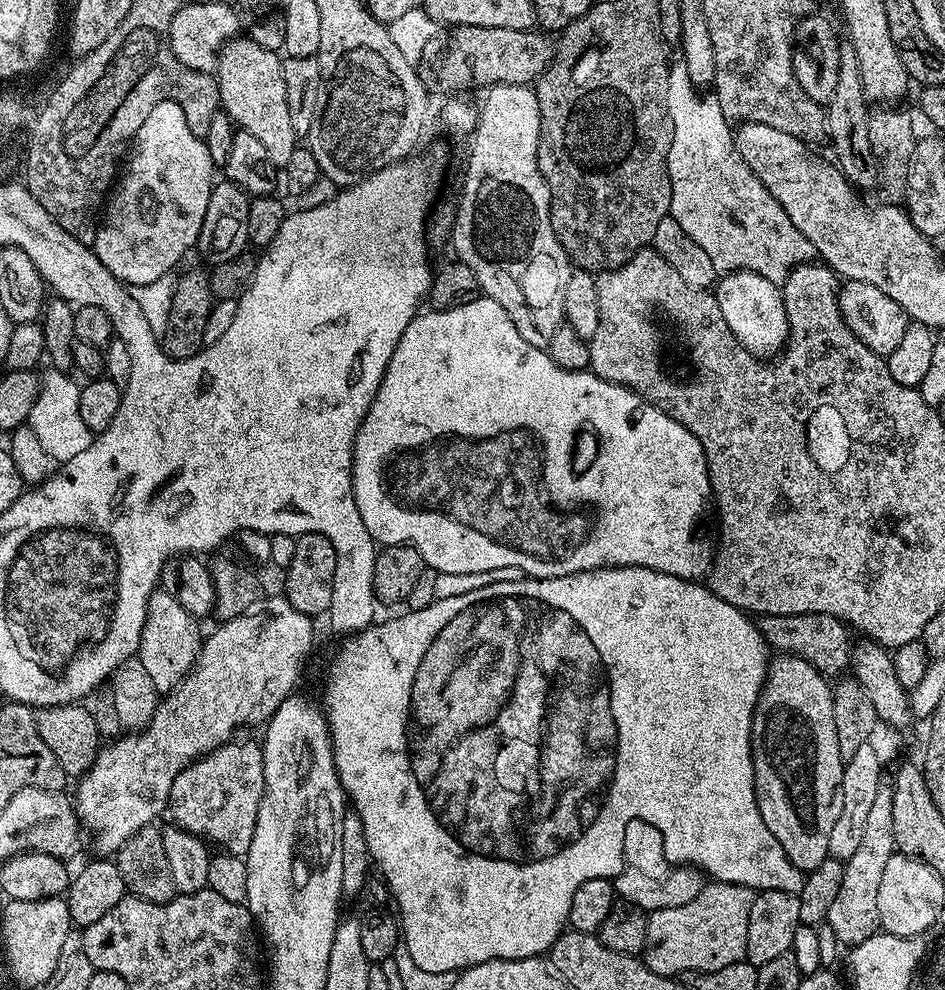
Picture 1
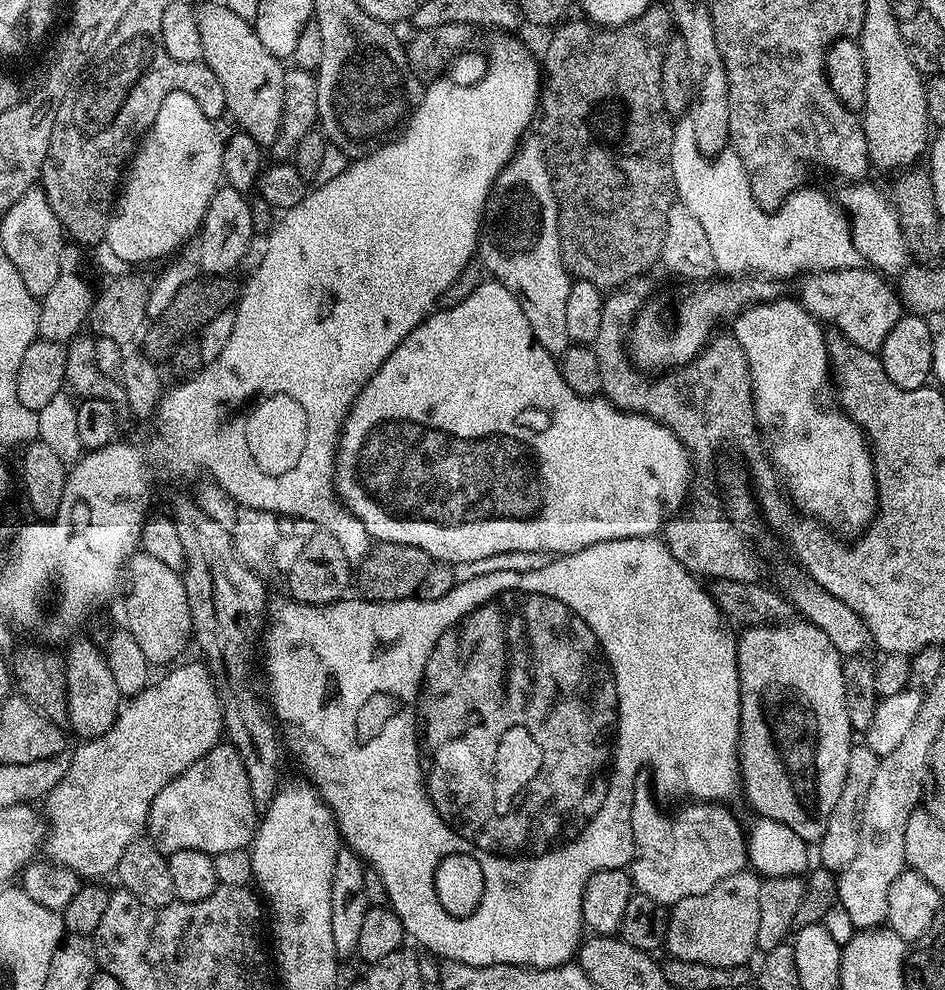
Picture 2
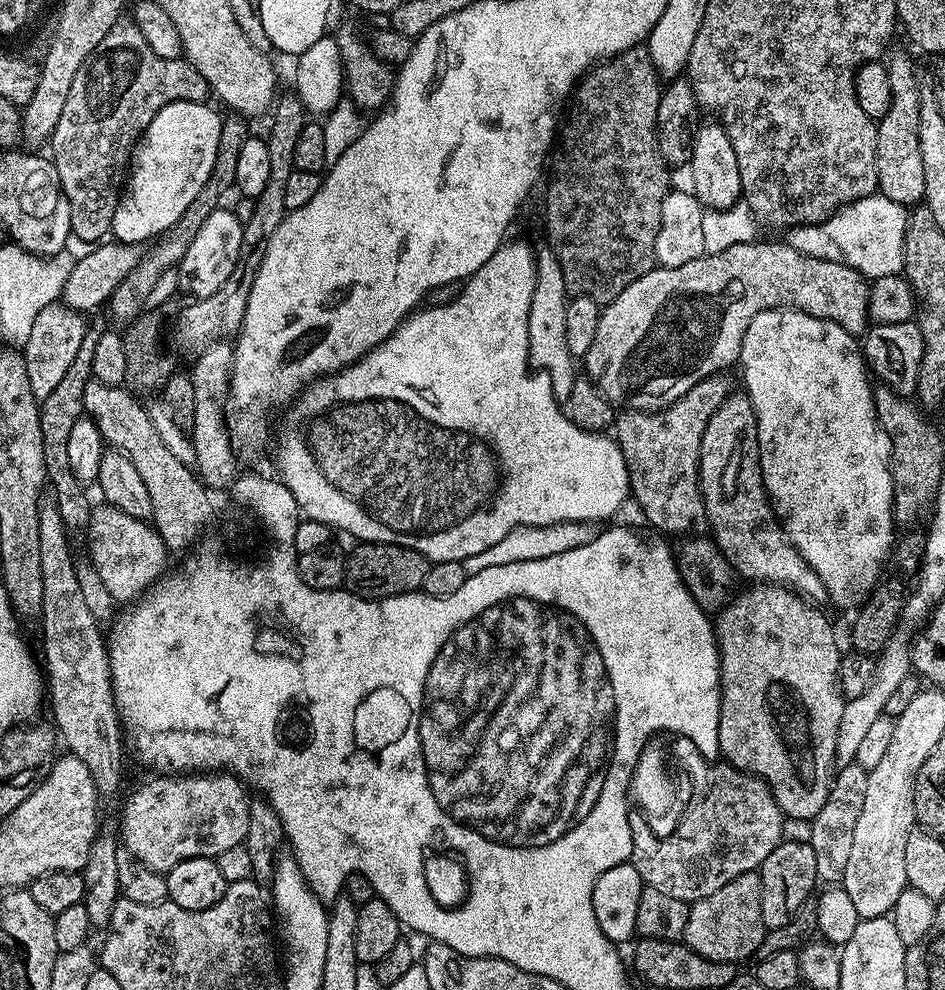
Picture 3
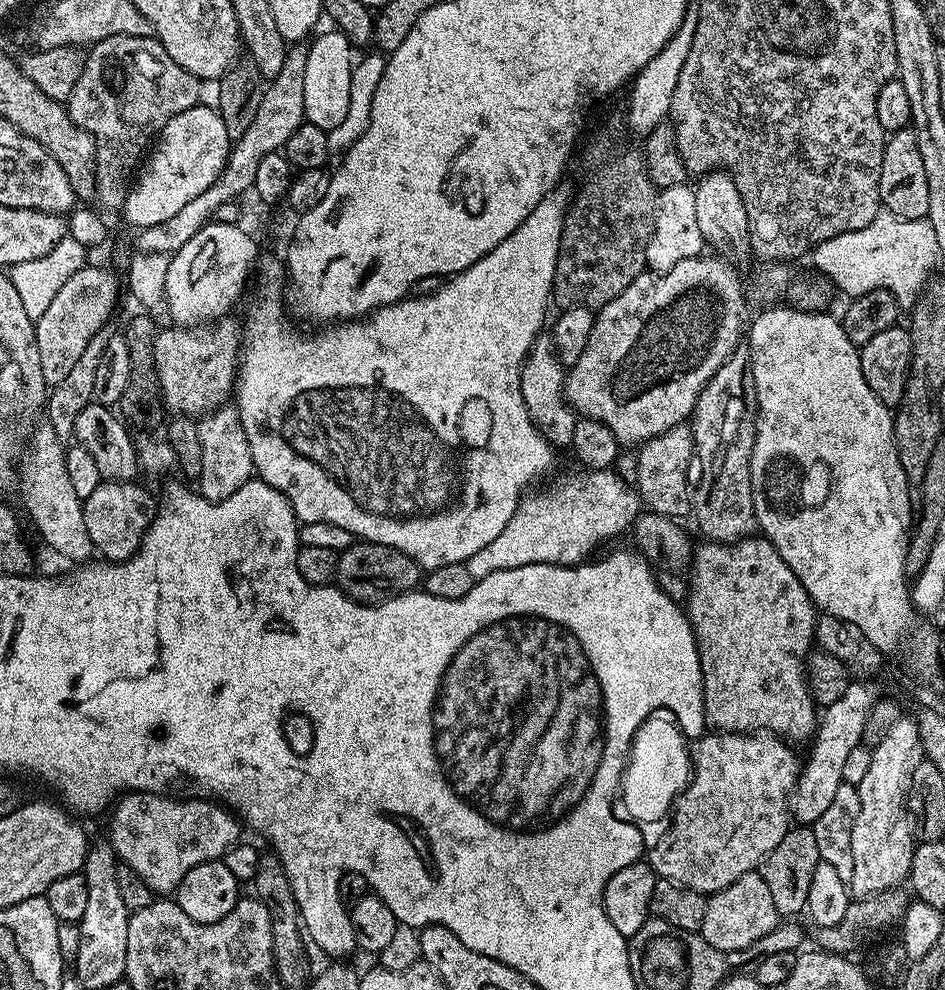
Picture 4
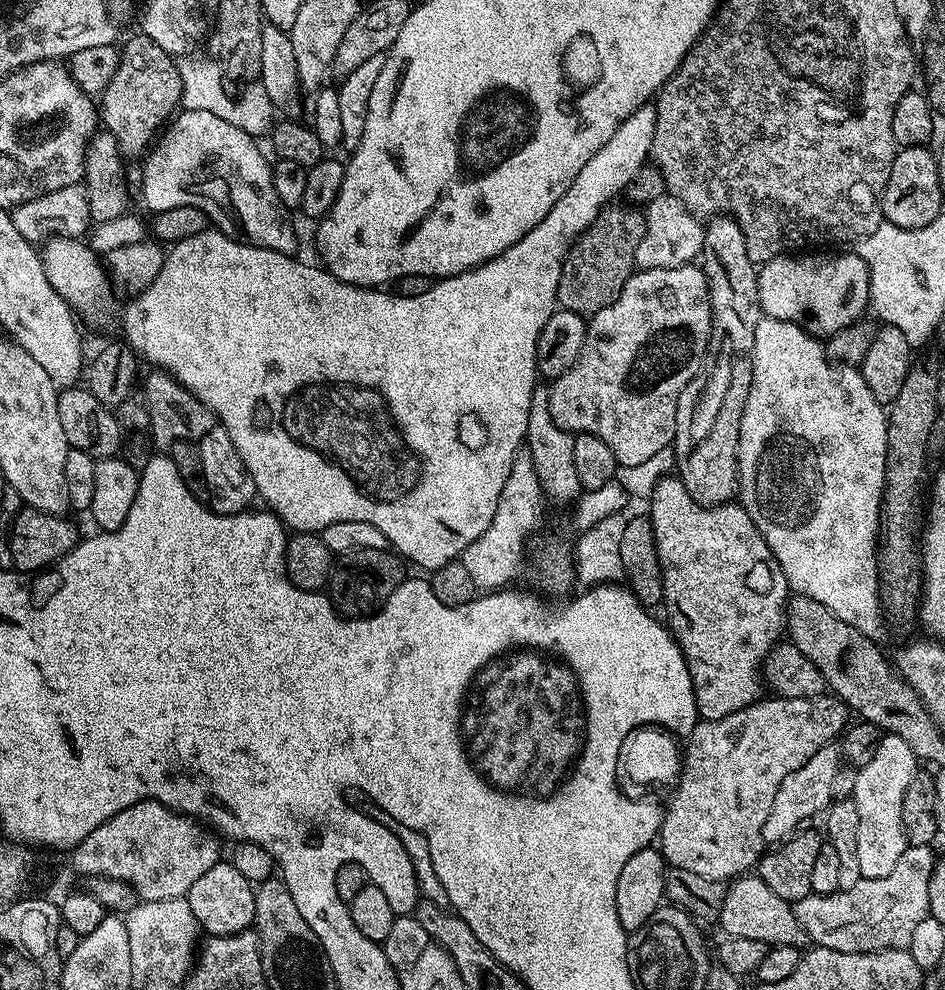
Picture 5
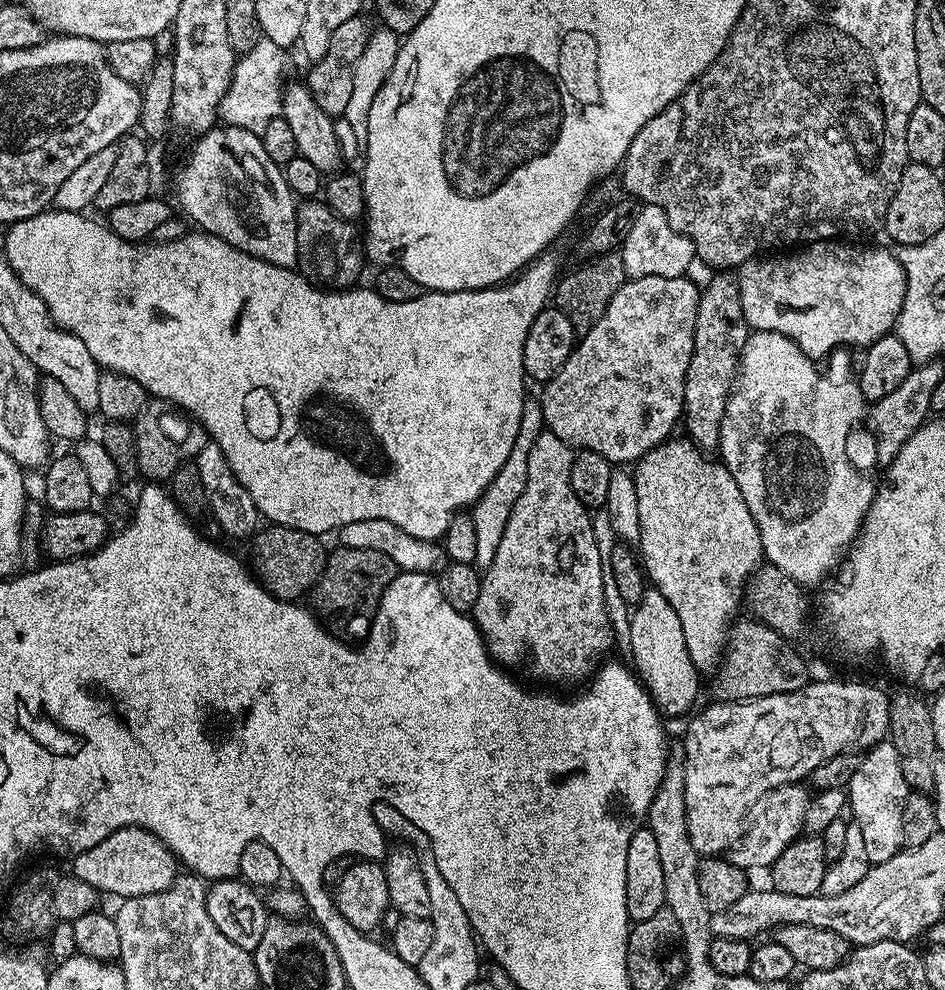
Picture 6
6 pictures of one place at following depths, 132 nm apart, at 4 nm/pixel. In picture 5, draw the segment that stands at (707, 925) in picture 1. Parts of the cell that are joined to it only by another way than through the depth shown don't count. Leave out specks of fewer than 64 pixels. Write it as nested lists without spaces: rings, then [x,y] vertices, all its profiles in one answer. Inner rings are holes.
[[[758,874],[739,875],[727,885],[720,907],[719,924],[725,937],[754,938],[769,946],[781,944],[799,949],[809,943],[796,917],[795,907],[789,901],[778,898],[778,894],[774,894],[774,890],[770,890]]]

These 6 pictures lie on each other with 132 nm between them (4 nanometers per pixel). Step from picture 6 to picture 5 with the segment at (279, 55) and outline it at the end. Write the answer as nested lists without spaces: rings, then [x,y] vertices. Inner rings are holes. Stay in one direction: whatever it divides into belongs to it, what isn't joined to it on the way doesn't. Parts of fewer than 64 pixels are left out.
[[[179,57],[176,60],[176,69],[182,80],[182,98],[181,107],[185,110],[209,111],[218,118],[223,118],[235,126],[237,131],[250,133],[254,138],[260,138],[260,135],[267,135],[273,127],[276,114],[275,104],[270,102],[266,90],[258,82],[249,83],[243,90],[242,96],[232,98],[226,95],[225,83],[221,76],[221,68],[211,59],[194,60],[195,57]],[[224,85],[224,86],[223,86]],[[274,118],[274,119],[273,119]]]

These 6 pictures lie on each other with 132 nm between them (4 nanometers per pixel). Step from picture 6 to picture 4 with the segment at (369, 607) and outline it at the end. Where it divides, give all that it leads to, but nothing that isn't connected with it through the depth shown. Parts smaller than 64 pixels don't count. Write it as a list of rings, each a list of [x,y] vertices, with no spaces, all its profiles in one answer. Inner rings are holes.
[[[356,542],[339,553],[335,583],[351,600],[362,604],[380,604],[383,600],[393,600],[396,596],[419,589],[422,569],[409,556],[402,554],[402,550],[394,550],[385,544]]]

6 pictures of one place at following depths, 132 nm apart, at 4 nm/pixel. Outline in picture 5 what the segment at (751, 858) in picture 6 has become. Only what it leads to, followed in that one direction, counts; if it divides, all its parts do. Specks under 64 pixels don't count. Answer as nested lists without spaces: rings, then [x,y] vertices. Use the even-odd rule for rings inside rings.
[[[828,743],[823,745],[800,769],[794,770],[792,774],[786,776],[778,788],[770,816],[766,818],[765,825],[762,826],[761,834],[764,835],[765,845],[783,844],[785,840],[795,836],[805,826],[811,825],[808,823],[816,815],[819,817],[833,803],[834,772],[838,771],[841,765],[842,757],[839,747],[835,743]]]

